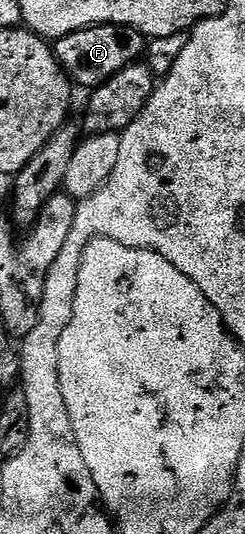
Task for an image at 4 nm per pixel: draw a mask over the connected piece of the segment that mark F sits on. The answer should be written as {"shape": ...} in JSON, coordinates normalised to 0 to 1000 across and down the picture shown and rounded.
{"shape":[[[388,45],[380,52],[331,52],[318,60],[216,77],[220,107],[269,129],[269,140],[306,159],[347,169],[408,163],[441,146],[490,139],[506,124],[567,118],[584,110],[580,96],[604,82],[600,69],[547,52],[498,45]]]}

